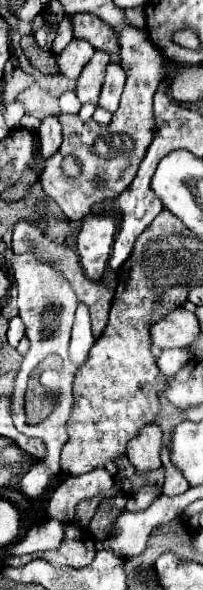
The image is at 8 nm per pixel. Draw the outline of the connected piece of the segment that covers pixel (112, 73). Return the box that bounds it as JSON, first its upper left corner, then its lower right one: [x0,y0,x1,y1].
[99,61,125,111]

